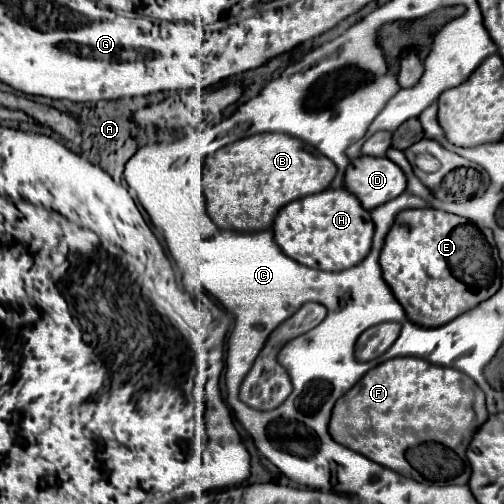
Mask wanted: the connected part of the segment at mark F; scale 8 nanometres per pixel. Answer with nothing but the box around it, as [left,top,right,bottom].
[330,356,488,484]

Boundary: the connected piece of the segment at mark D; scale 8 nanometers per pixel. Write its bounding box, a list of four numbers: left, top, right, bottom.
[344,156,406,210]

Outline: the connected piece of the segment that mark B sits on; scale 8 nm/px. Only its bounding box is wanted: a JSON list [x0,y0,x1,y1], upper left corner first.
[202,132,336,230]

